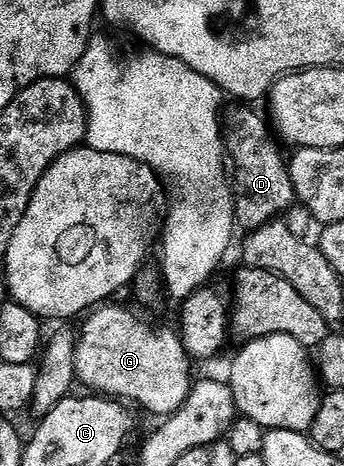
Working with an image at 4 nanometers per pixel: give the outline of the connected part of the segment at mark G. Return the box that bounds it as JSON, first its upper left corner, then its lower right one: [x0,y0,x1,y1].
[74,305,194,417]

